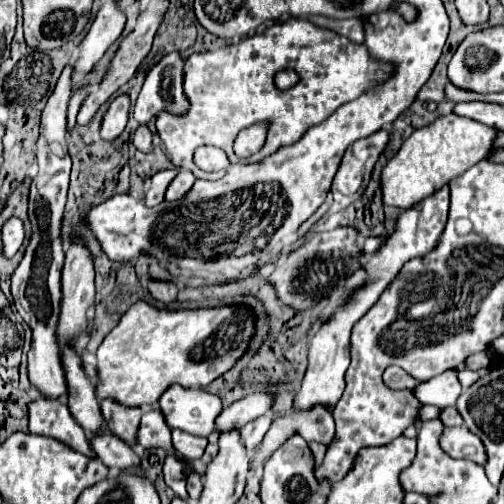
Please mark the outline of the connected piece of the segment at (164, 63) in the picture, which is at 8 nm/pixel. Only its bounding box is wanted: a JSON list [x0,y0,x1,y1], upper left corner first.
[133,53,189,123]

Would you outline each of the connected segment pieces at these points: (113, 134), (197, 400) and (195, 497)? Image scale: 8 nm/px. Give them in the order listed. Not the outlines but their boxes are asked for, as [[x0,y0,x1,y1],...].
[[101,95,131,141],[159,385,223,437],[187,471,203,501]]

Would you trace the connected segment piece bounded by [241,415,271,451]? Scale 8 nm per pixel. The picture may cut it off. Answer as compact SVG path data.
M263 415L263 417L259 417L259 419L253 419L251 423L247 423L247 427L241 429L241 439L245 441L245 447L247 447L249 451L253 451L253 449L263 441L269 425L271 425L271 417Z

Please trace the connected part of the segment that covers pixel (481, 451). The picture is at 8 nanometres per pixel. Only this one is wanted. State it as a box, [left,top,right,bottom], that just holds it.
[439,425,485,465]

